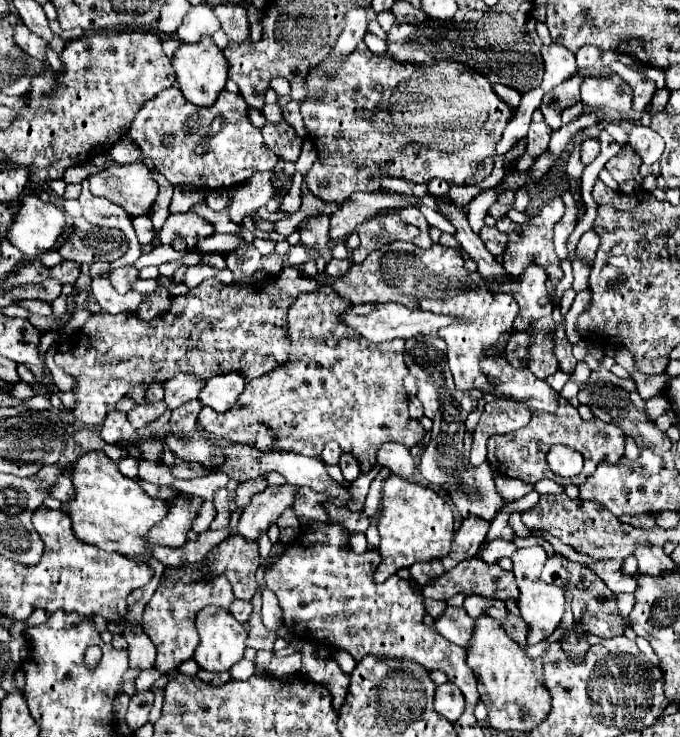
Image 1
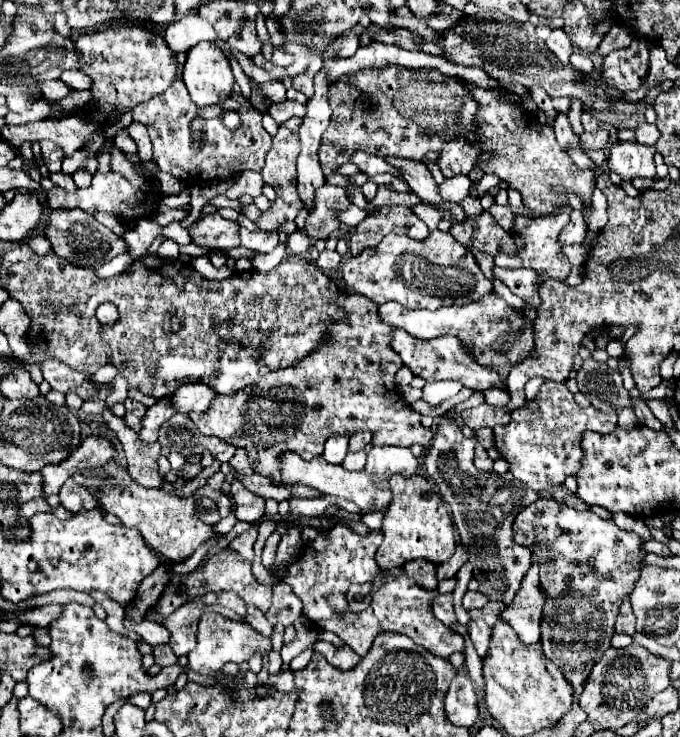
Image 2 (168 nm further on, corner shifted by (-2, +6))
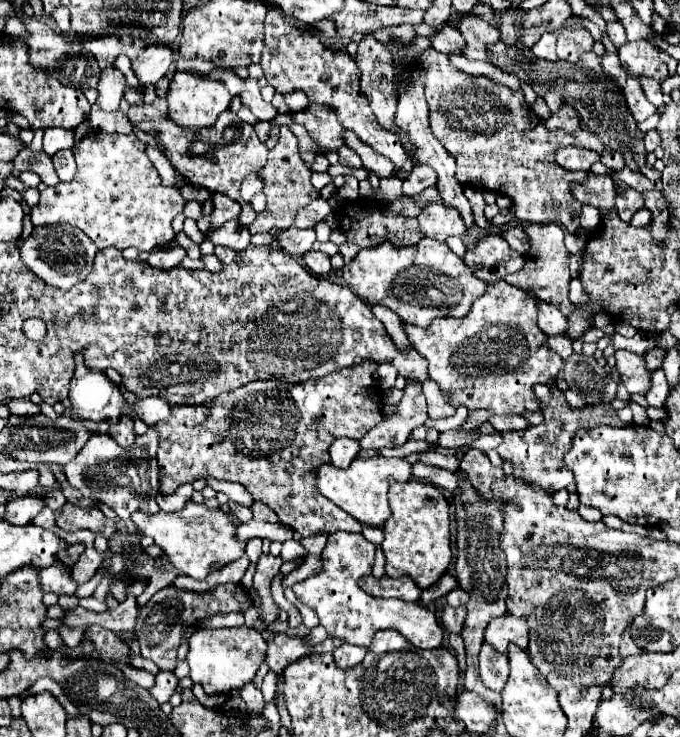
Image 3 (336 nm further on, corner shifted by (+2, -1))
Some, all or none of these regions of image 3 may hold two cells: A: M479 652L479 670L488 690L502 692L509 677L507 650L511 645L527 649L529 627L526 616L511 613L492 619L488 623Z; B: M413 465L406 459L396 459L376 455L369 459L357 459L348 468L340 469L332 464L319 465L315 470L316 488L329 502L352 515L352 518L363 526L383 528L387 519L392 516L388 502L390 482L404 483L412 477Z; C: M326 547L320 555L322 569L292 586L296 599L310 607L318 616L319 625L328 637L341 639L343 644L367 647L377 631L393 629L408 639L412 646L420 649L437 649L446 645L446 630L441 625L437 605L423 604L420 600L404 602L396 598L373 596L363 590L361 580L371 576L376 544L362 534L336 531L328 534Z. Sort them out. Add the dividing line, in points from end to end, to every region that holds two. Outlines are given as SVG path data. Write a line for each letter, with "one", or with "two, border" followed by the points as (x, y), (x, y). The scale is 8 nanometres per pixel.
A: two, border (483, 642), (487, 642), (500, 653), (506, 654)
B: one
C: one

